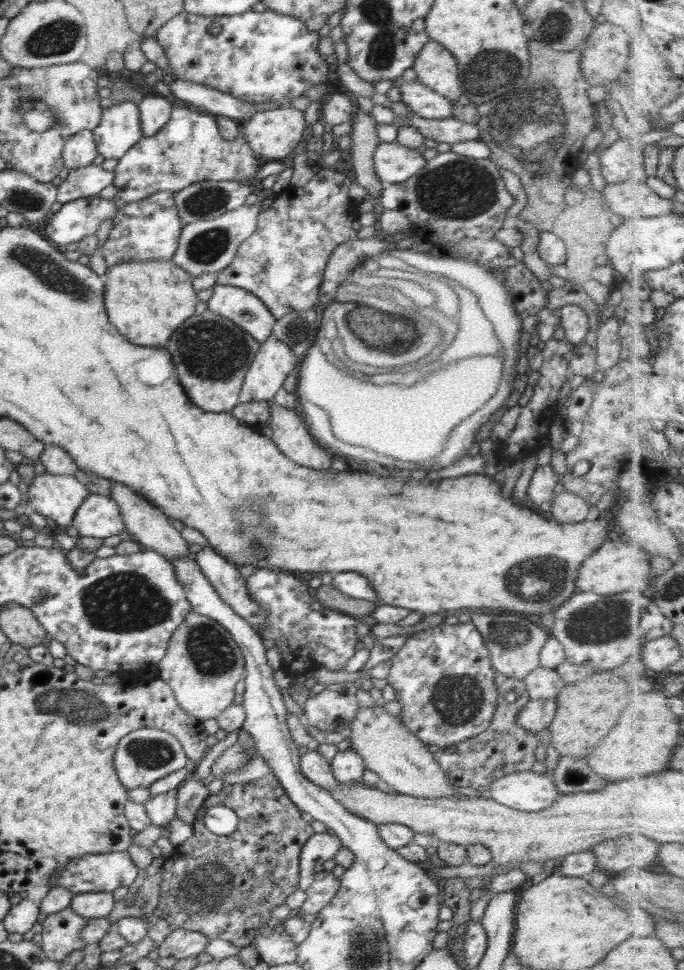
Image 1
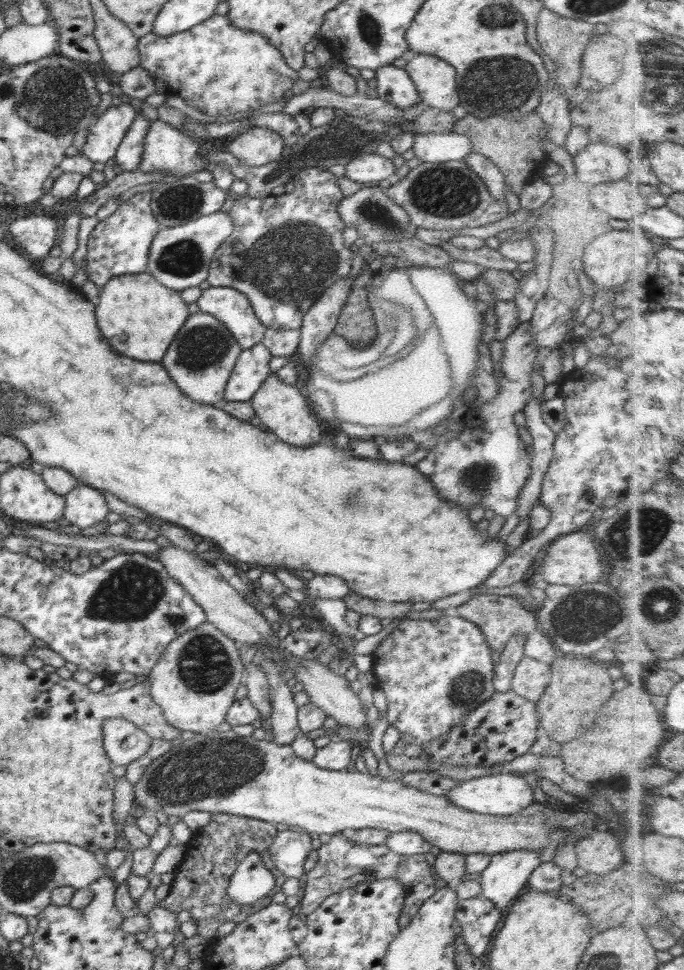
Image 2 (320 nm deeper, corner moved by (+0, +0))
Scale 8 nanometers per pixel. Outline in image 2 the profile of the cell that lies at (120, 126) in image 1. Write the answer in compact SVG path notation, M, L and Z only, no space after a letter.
M125 100L118 106L111 105L98 119L94 120L92 125L88 128L86 143L81 148L81 154L88 157L88 160L91 160L93 163L106 163L108 159L114 159L118 145L122 142L124 136L126 136L137 113L138 110L135 104L130 101Z

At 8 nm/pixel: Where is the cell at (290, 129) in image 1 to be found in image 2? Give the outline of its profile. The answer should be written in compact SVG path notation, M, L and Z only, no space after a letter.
M249 127L228 146L230 154L238 158L240 164L251 167L276 163L287 153L282 137L264 127Z

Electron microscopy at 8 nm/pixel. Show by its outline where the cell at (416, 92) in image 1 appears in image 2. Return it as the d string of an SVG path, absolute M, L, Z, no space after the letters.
M384 65L375 70L378 98L400 109L422 103L410 75L395 65Z

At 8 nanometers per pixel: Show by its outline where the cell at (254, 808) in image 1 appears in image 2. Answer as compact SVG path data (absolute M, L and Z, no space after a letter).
M213 814L207 826L194 833L190 841L185 844L184 858L174 870L175 875L169 895L159 901L159 906L176 914L181 910L188 910L191 919L196 922L216 920L218 924L223 924L230 921L236 925L244 922L248 916L267 908L272 903L270 899L260 899L250 906L236 904L227 893L227 888L238 863L246 854L257 852L264 866L275 876L277 883L274 892L281 891L281 886L287 877L275 867L269 853L269 846L277 832L274 823L237 814Z

